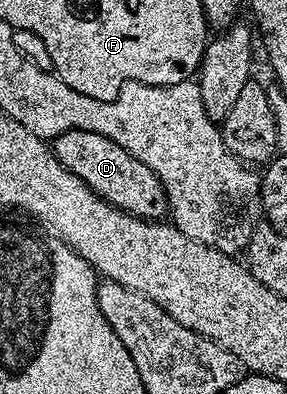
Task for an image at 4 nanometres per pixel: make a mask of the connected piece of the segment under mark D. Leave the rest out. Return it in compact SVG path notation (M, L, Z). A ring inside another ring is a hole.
M69 129L57 138L50 140L51 151L73 173L81 177L93 193L97 193L106 203L112 203L117 209L130 211L138 219L162 220L168 214L167 194L153 169L145 161L137 161L133 153L121 149L117 141L101 137L101 133L89 133L89 129Z

